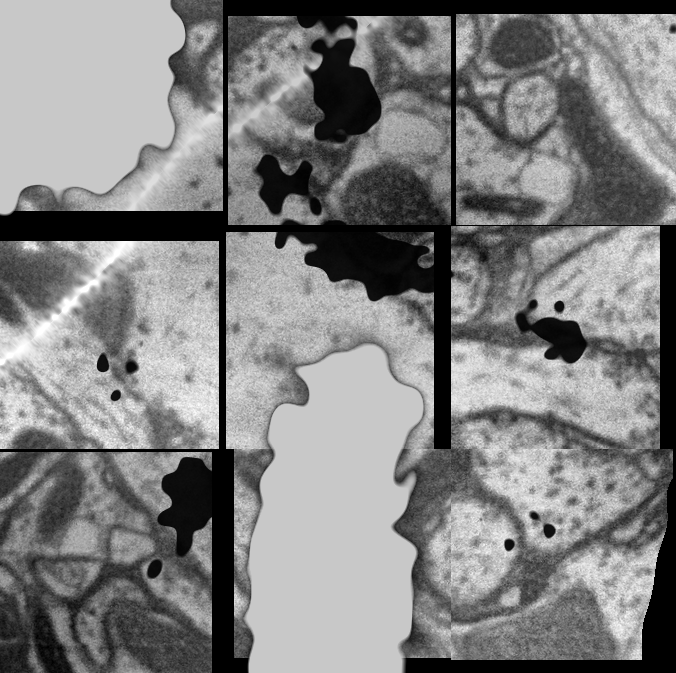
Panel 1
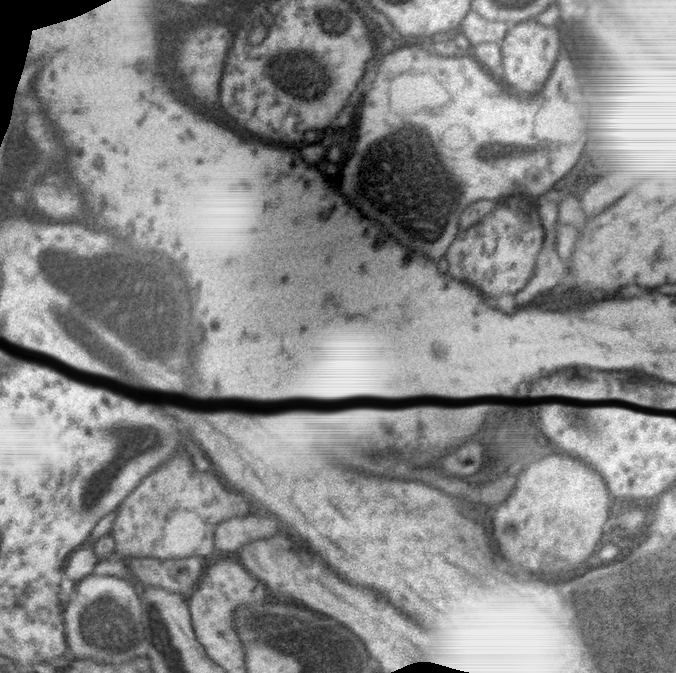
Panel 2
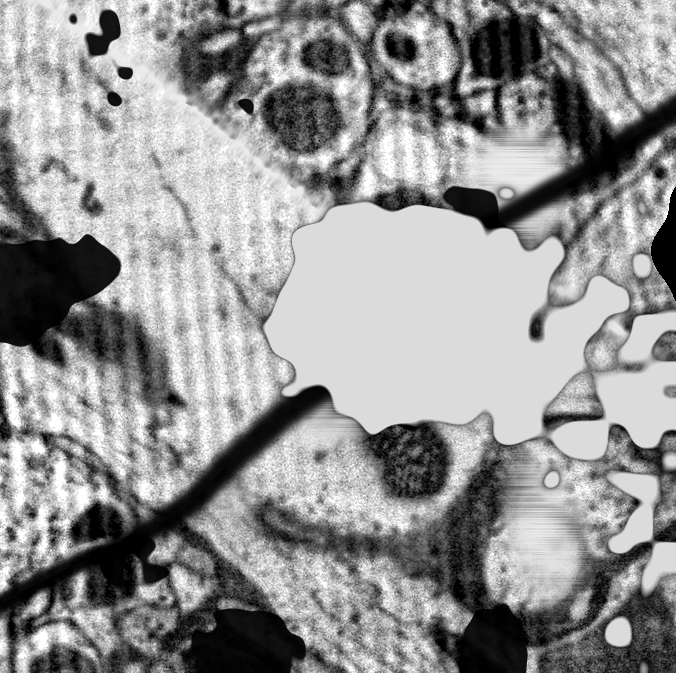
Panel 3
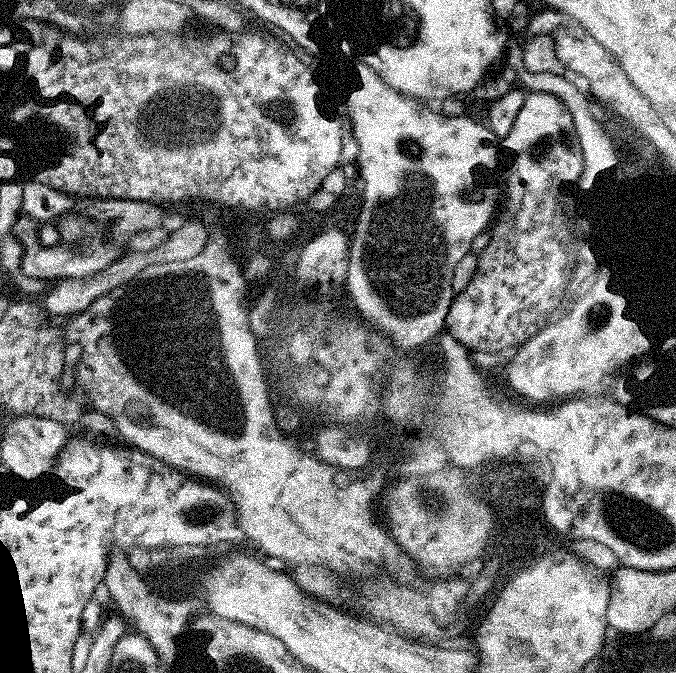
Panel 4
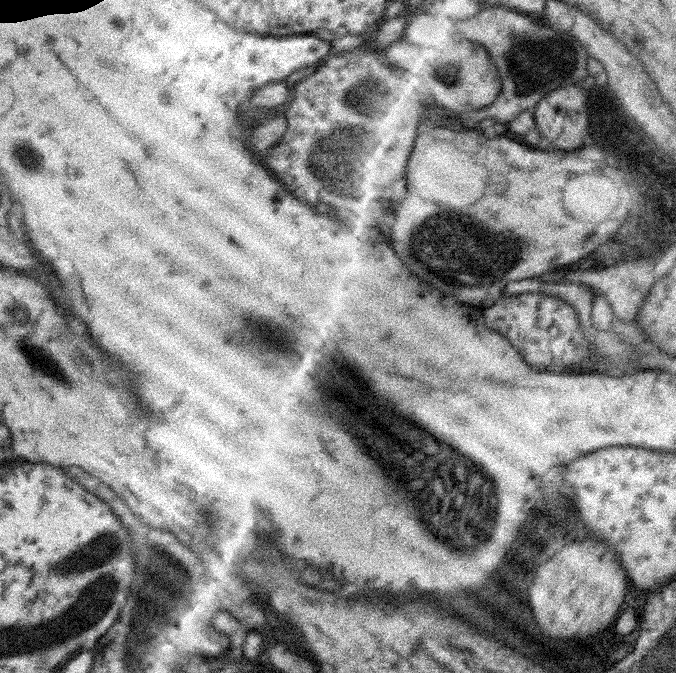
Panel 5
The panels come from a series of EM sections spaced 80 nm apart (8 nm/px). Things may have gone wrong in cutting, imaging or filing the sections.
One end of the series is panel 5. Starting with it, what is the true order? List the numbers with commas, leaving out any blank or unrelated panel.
5, 3, 1, 2, 4

